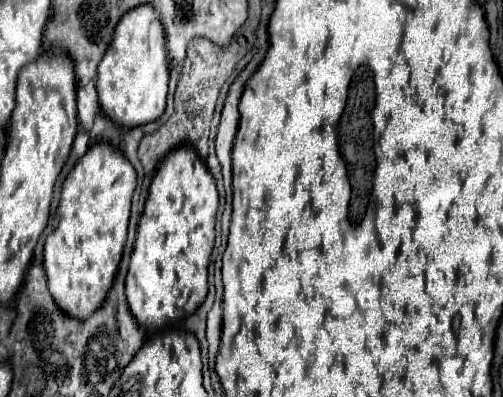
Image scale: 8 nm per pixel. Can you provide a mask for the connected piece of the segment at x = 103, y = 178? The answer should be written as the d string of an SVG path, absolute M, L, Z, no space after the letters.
M108 142L92 144L66 176L56 210L58 224L44 244L48 288L64 314L86 320L104 302L126 244L134 188L134 166L126 160L120 148Z

